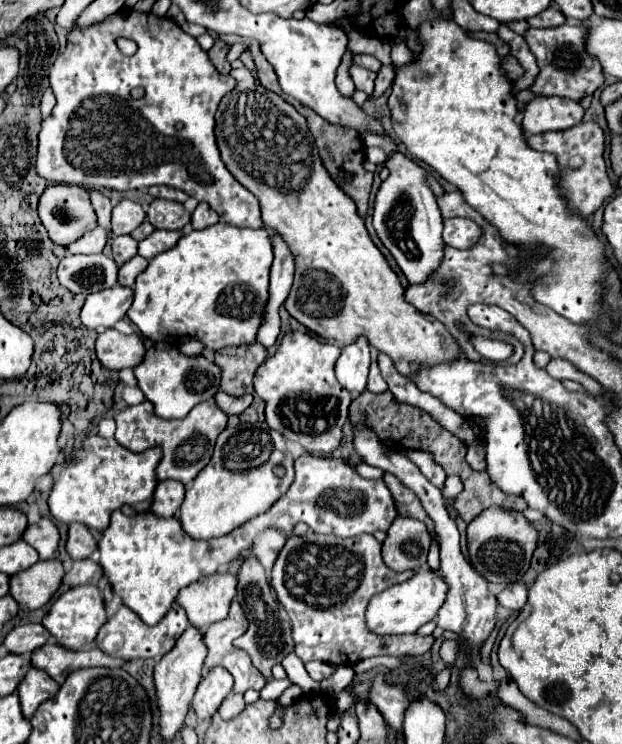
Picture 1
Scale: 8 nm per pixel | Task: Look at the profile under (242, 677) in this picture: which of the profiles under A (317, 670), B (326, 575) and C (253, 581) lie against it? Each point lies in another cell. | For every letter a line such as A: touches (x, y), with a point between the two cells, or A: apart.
A: apart
B: apart
C: touches (241, 647)

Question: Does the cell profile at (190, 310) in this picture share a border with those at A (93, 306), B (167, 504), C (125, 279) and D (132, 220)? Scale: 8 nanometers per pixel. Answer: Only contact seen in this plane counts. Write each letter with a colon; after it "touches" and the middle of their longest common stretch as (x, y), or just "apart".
A: touches (131, 303)
B: apart
C: touches (139, 273)
D: apart

